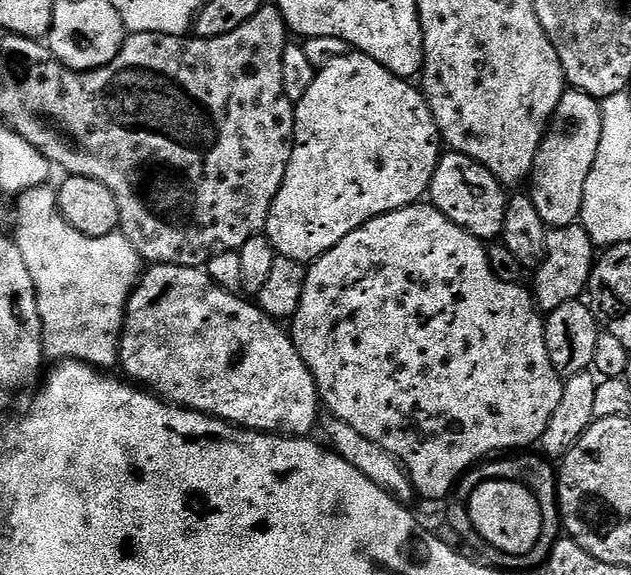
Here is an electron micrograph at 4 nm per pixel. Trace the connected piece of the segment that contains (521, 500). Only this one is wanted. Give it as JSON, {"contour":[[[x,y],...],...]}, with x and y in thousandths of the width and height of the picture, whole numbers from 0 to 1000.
{"contour":[[[767,835],[748,850],[740,868],[746,908],[781,957],[802,960],[808,970],[835,963],[854,943],[861,922],[861,894],[848,859],[824,835]]]}

